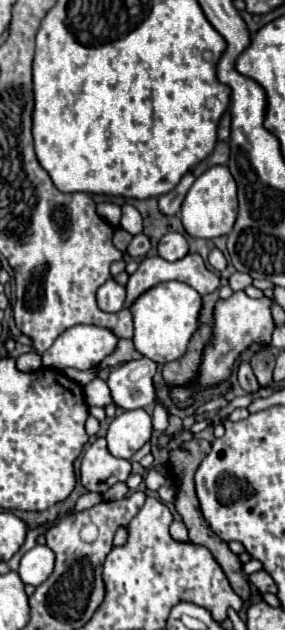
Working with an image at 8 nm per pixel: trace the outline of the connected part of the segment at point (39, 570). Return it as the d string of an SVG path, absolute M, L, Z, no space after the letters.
M35 546L35 548L31 548L29 552L23 554L17 572L19 572L19 576L25 584L39 586L53 572L53 562L55 562L55 554L53 554L51 548Z

